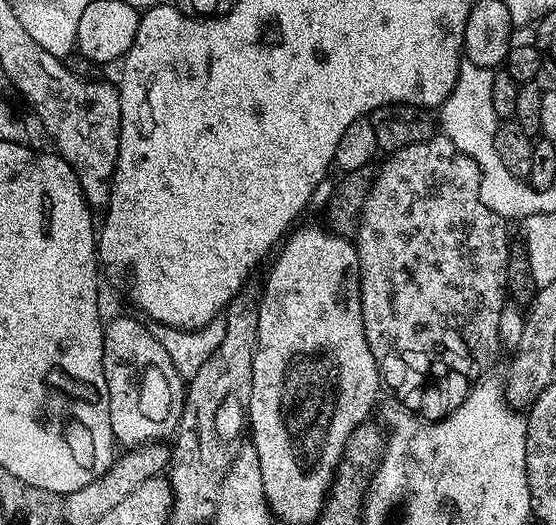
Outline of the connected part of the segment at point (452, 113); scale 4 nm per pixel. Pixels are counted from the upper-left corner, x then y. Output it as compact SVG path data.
M467 60L461 61L458 80L450 96L438 107L438 126L454 144L454 148L458 148L478 164L482 204L486 204L490 212L502 219L519 219L521 179L515 178L506 168L506 164L498 160L498 148L494 148L498 119L494 112L494 103L490 100L490 88L493 84L494 73L489 67L479 66Z

